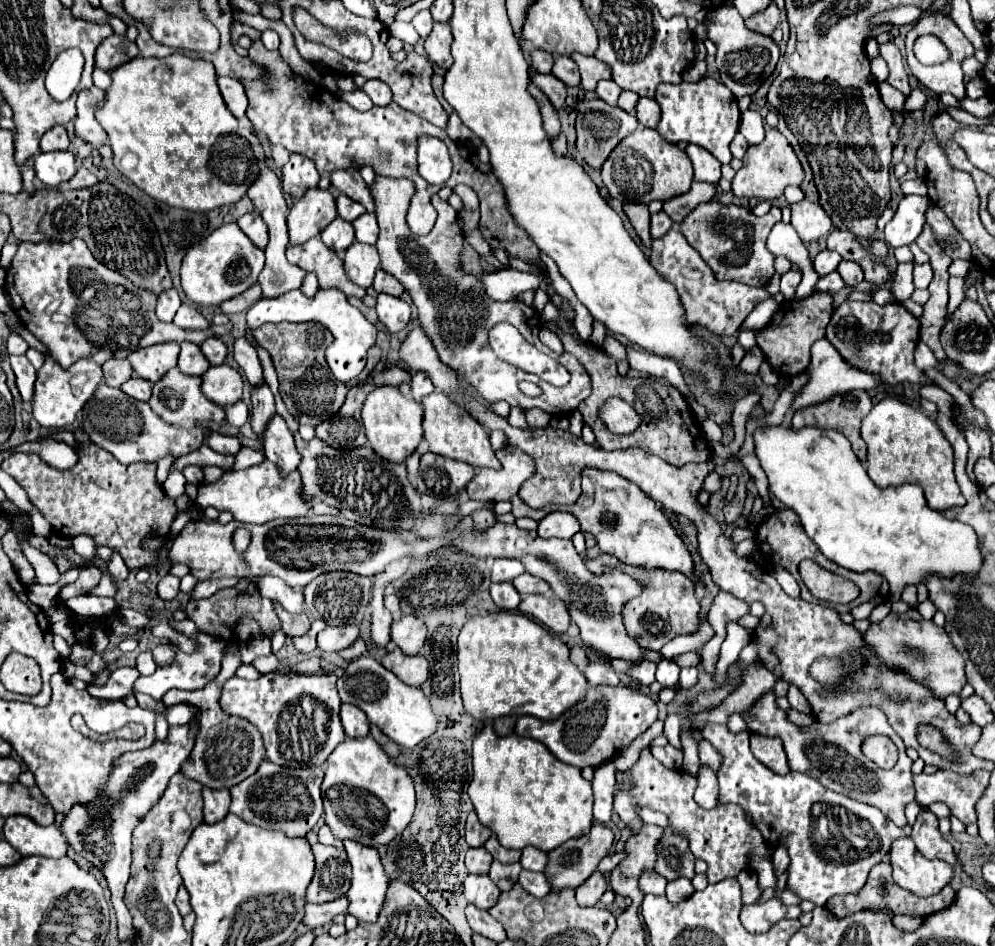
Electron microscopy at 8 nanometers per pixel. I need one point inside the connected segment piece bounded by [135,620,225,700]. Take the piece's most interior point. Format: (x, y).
(189, 671)

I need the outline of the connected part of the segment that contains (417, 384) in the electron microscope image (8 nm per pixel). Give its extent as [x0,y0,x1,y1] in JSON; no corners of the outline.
[411,372,435,402]

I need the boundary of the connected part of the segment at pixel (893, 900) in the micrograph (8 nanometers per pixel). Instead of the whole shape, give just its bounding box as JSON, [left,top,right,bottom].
[827,862,955,918]

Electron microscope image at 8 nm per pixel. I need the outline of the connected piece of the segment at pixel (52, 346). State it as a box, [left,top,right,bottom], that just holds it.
[7,238,233,368]

